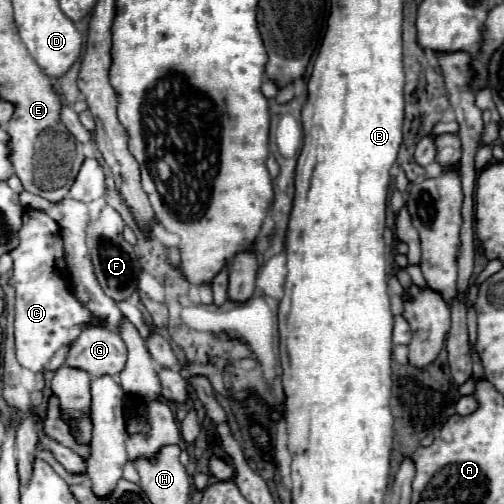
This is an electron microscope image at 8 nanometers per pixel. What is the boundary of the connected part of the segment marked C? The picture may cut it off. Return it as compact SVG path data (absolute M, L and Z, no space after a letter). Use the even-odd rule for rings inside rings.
M24 210L18 238L18 248L10 252L14 258L12 278L16 288L16 356L24 368L42 372L62 346L72 346L84 328L96 324L94 314L74 296L66 278L68 270L64 262L64 242L56 220L40 210Z

